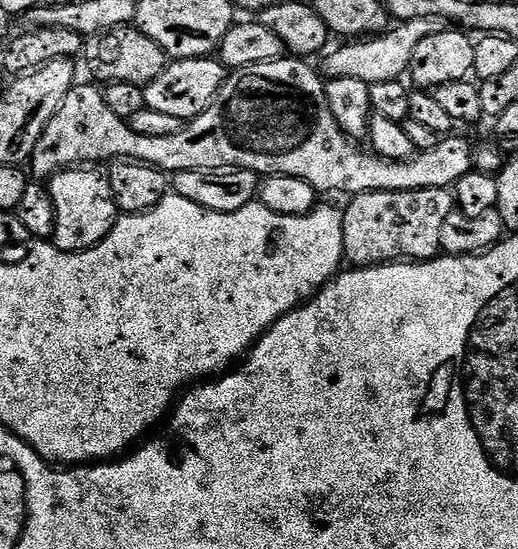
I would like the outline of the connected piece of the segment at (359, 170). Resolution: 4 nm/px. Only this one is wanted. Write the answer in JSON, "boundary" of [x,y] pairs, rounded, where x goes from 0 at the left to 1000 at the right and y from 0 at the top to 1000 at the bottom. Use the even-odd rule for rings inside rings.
{"boundary":[[[548,106],[529,109],[527,113],[512,113],[510,117],[490,117],[479,124],[448,129],[427,157],[423,177],[378,219],[355,224],[353,235],[347,240],[334,248],[320,248],[319,251],[295,251],[280,244],[264,244],[253,235],[247,220],[236,219],[226,208],[218,208],[218,200],[210,200],[210,186],[203,186],[197,166],[181,151],[176,151],[178,155],[160,153],[160,149],[147,151],[145,158],[133,164],[133,171],[125,171],[125,186],[118,186],[118,200],[110,200],[110,208],[102,208],[102,222],[95,222],[95,230],[87,230],[87,244],[79,244],[79,251],[71,259],[71,266],[64,273],[56,293],[56,304],[60,304],[60,310],[56,308],[58,319],[68,324],[97,324],[112,317],[112,313],[127,311],[129,306],[197,301],[197,291],[207,291],[205,295],[261,291],[266,299],[286,299],[297,306],[309,306],[324,317],[336,317],[340,313],[413,313],[417,306],[471,306],[483,313],[500,315],[502,322],[508,324],[519,321],[556,321],[558,324],[593,328],[597,339],[604,339],[610,352],[616,353],[624,353],[624,350],[691,353],[697,350],[795,350],[797,346],[828,346],[830,342],[871,346],[876,344],[878,333],[884,328],[898,324],[898,317],[905,317],[915,308],[917,286],[913,282],[913,262],[907,262],[898,250],[886,248],[888,244],[873,244],[849,251],[844,266],[836,268],[836,271],[803,275],[792,291],[745,291],[743,288],[718,281],[714,275],[703,273],[699,277],[685,264],[691,260],[680,250],[668,248],[662,242],[658,230],[651,222],[651,215],[643,215],[643,200],[635,200],[635,179],[631,177],[631,155],[625,140],[610,126],[608,133],[593,117],[598,115],[585,106]]]}

